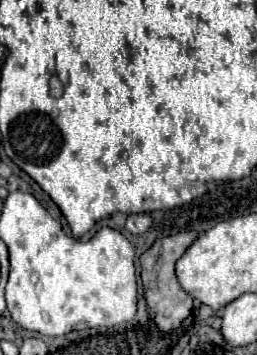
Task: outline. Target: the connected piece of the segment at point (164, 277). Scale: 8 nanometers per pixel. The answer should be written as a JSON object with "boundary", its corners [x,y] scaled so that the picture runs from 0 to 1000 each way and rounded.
{"boundary":[[[700,651],[685,662],[661,668],[630,668],[615,673],[568,713],[553,713],[545,724],[545,780],[553,780],[553,803],[560,803],[560,837],[584,870],[584,899],[607,910],[607,921],[630,938],[661,938],[677,927],[700,921],[700,910],[739,887],[747,876],[747,837],[685,797],[685,775],[677,775],[677,741],[685,730],[747,690],[747,679],[763,673],[763,656],[747,651]]]}

